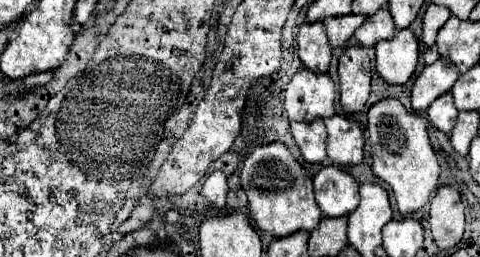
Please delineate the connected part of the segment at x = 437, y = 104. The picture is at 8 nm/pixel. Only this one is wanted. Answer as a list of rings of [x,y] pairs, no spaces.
[[[447,92],[443,96],[439,96],[429,108],[427,108],[427,118],[431,120],[431,124],[441,130],[441,132],[451,132],[457,120],[457,108],[453,104],[453,96]]]

